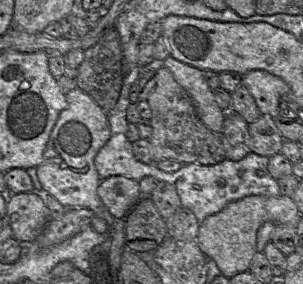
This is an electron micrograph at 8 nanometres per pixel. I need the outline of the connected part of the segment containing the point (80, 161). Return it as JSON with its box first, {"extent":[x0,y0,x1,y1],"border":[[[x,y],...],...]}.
{"extent":[36,88,115,229],"border":[[[75,88],[65,94],[67,108],[59,113],[43,152],[42,162],[36,166],[43,190],[65,208],[88,208],[105,220],[110,229],[115,219],[101,202],[97,189],[101,178],[94,164],[98,151],[110,138],[107,114],[85,92]]]}

